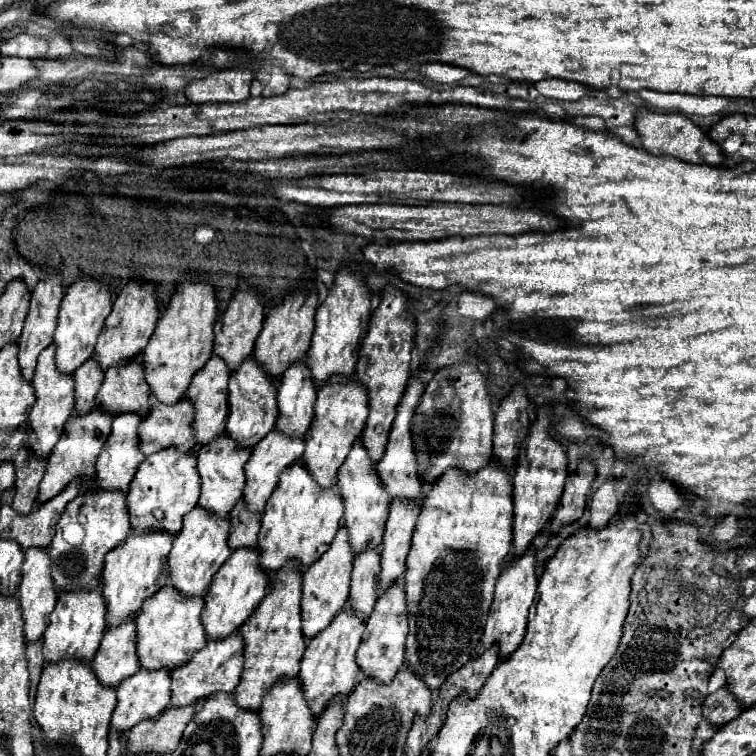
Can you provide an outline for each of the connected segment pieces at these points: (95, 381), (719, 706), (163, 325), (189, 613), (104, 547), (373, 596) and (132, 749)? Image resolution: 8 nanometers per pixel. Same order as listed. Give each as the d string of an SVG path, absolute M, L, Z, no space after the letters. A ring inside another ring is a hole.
M96 355L86 359L76 371L74 371L74 383L76 383L76 411L86 413L96 405L96 393L100 389L100 383L104 381L104 371L92 363Z
M728 687L710 693L704 701L704 717L714 725L726 725L728 721L736 719L740 713L742 713L742 705Z
M184 279L182 283L178 283L142 355L146 369L144 377L150 385L150 391L158 397L158 401L174 405L184 397L194 373L200 367L204 367L204 363L212 355L212 327L216 317L218 317L218 301L212 283L192 279Z
M164 585L152 599L146 599L136 615L138 625L138 657L144 669L176 669L190 661L192 653L206 645L206 631L202 625L204 599L188 599L180 595L172 585Z
M92 487L82 491L64 509L56 527L56 535L50 543L50 555L54 559L52 579L56 589L64 591L64 589L76 589L76 587L86 587L86 589L96 587L100 583L104 555L116 545L124 543L130 531L132 531L132 525L128 519L128 505L126 505L124 491L102 489L102 487Z
M376 547L372 551L358 553L354 559L354 571L350 583L350 607L362 619L368 619L378 599L380 589L378 575L380 575L380 549Z
M190 703L188 707L168 707L164 715L158 715L156 719L140 721L130 731L128 741L128 753L170 753L178 747L178 741L192 719L196 711L196 703Z

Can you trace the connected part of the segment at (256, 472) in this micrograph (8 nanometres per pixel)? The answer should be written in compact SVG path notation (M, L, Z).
M272 429L264 439L260 439L260 443L256 443L252 447L252 457L246 463L244 471L246 471L246 487L244 487L244 499L248 503L248 507L252 507L252 511L264 511L264 505L268 501L268 495L274 491L276 483L278 483L278 475L284 467L288 467L292 461L300 459L302 453L306 449L306 441L304 437L284 437L278 429Z

